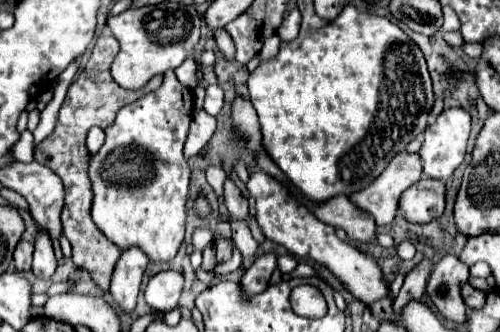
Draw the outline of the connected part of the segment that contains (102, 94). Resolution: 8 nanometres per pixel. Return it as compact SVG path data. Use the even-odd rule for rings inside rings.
M107 35L107 37L97 39L93 53L89 57L89 63L85 65L85 71L79 73L79 77L71 83L71 87L67 91L67 97L59 109L55 131L35 147L35 161L53 169L53 173L57 173L65 185L65 209L61 215L61 221L63 221L65 237L69 239L69 243L73 247L73 263L79 269L89 271L93 283L101 291L109 291L111 275L113 275L113 269L117 265L117 259L121 257L121 251L117 251L117 247L113 247L113 243L105 235L101 235L101 231L93 225L91 215L89 215L93 193L91 193L91 181L87 177L89 151L85 147L85 137L93 125L97 125L101 129L111 125L117 111L123 105L133 103L135 99L139 99L147 91L149 93L155 91L163 81L163 75L155 75L141 91L121 89L109 75L109 67L111 67L111 61L115 59L117 51L119 51L119 43L115 37Z

